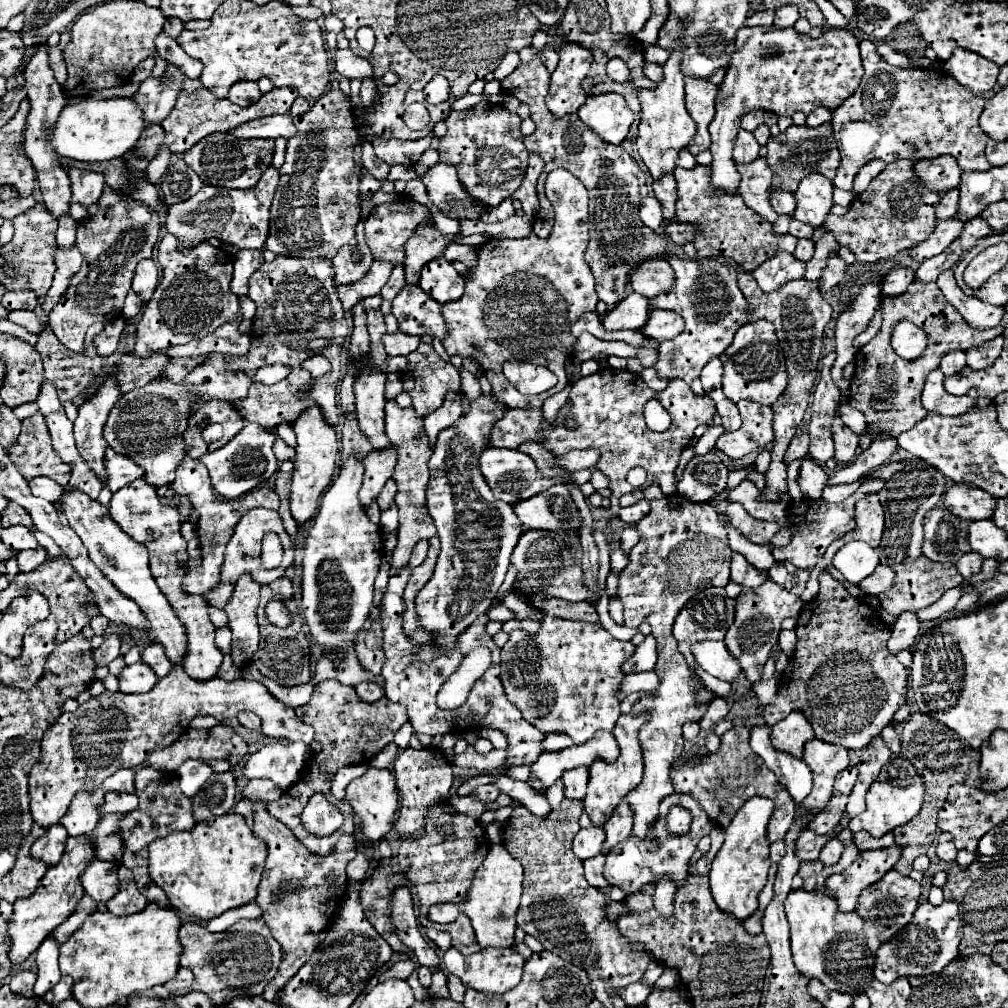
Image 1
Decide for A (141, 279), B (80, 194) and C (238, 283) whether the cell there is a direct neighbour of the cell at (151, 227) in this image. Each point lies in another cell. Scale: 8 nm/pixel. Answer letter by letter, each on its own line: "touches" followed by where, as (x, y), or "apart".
A: touches (135, 268)
B: touches (101, 194)
C: apart

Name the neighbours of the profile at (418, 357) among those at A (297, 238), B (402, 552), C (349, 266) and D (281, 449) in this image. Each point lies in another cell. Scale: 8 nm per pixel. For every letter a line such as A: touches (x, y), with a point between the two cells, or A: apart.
A: apart
B: touches (416, 411)
C: apart
D: apart

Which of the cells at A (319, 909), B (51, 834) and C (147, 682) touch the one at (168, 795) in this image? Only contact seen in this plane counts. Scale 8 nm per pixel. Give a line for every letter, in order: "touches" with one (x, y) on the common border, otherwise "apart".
A: apart
B: apart
C: apart

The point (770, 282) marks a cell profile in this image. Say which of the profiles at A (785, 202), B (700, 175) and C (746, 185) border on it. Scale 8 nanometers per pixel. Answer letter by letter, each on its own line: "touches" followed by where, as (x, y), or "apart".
A: apart
B: touches (771, 257)
C: apart

